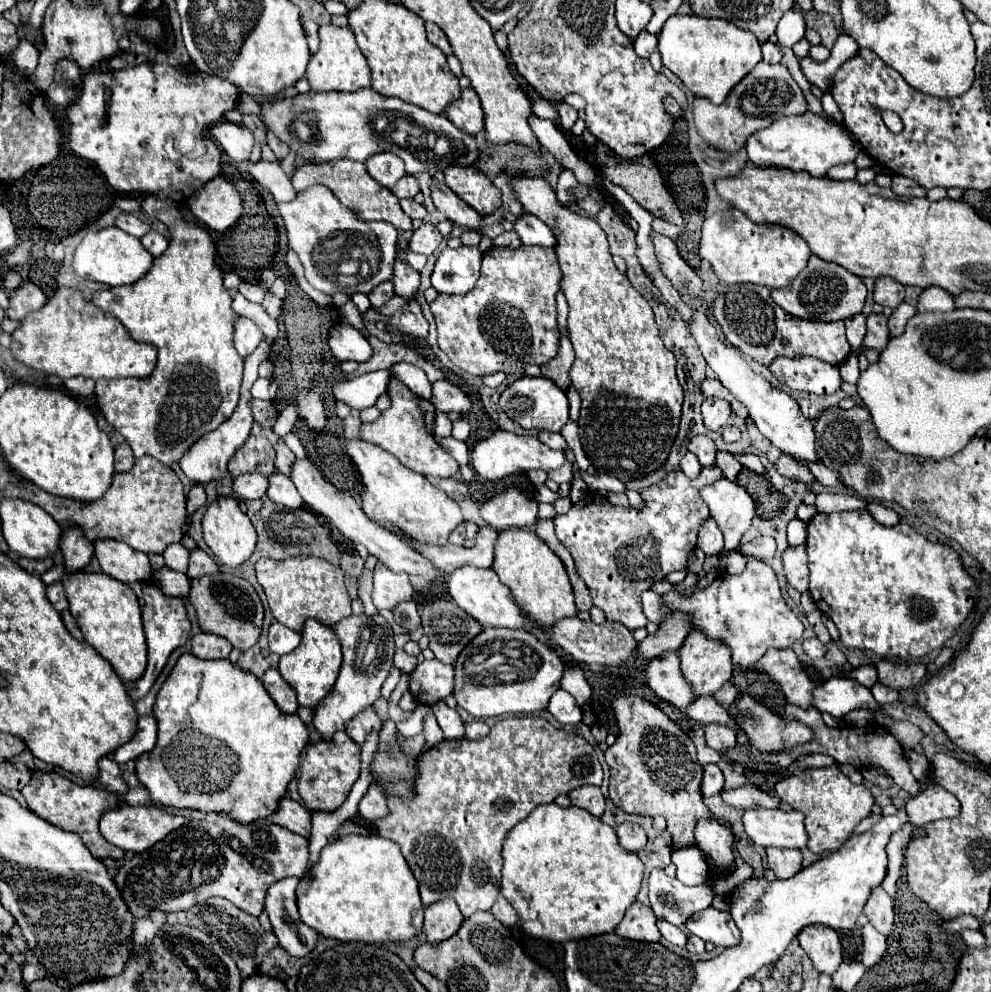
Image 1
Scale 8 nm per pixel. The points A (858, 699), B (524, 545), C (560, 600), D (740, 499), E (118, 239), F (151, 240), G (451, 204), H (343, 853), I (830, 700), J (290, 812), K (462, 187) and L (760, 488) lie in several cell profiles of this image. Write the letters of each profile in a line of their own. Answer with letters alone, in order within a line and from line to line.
A I
B C
D
E
F
G
H
J
K
L

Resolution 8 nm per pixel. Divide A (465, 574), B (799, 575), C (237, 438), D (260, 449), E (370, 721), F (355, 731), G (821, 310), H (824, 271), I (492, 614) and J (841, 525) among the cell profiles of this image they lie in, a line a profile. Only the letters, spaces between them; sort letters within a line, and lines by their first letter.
A I
B
C
D
E F
G H
J

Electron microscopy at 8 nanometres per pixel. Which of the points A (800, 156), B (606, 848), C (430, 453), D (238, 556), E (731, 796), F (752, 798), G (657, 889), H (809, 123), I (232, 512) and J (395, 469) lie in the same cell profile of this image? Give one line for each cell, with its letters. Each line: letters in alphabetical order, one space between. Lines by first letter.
A H
B
C
D I
E F
G
J

